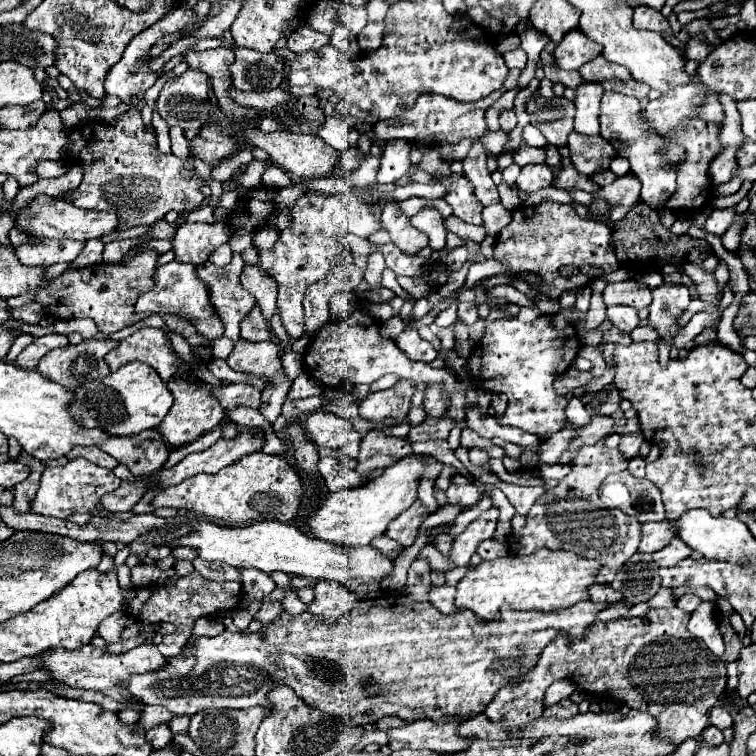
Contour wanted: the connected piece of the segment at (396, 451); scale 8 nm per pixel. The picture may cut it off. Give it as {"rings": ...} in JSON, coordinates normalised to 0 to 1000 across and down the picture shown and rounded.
{"rings":[[[489,569],[478,582],[475,597],[475,624],[512,619],[530,606],[546,601],[544,585],[538,579],[512,577],[504,569]]]}

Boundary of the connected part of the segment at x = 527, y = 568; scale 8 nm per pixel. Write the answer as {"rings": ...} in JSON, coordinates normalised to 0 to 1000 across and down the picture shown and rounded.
{"rings":[[[710,728],[702,735],[665,735],[649,743],[636,743],[618,762],[604,772],[604,791],[602,799],[610,807],[626,807],[636,820],[660,820],[660,804],[665,796],[673,796],[681,807],[708,807],[728,810],[750,804],[766,796],[779,794],[776,778],[787,772],[787,762],[795,751],[792,741],[776,741],[758,730],[747,728]]]}

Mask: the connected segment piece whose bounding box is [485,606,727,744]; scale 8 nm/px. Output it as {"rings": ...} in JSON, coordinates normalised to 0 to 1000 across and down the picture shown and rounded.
{"rings":[[[864,804],[856,810],[856,820],[835,817],[835,820],[808,820],[808,823],[784,823],[771,844],[761,841],[737,841],[724,854],[724,868],[716,862],[716,870],[710,881],[697,889],[694,902],[687,907],[665,907],[657,921],[647,929],[642,937],[642,947],[647,952],[668,952],[676,963],[716,950],[718,942],[718,918],[726,905],[737,899],[755,899],[766,905],[779,918],[808,918],[808,923],[816,923],[821,915],[827,915],[827,931],[832,937],[856,939],[872,952],[874,974],[882,979],[890,979],[893,984],[901,984],[909,976],[922,976],[933,960],[938,960],[938,939],[948,931],[954,915],[962,910],[962,889],[959,878],[930,852],[930,847],[919,844],[909,833],[911,812],[890,804]]]}

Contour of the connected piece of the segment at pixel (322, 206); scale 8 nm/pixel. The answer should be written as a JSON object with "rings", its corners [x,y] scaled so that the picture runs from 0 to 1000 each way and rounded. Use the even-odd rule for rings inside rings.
{"rings":[[[403,254],[396,259],[385,278],[388,294],[380,304],[369,307],[369,317],[364,320],[361,331],[343,333],[343,352],[356,360],[369,376],[369,394],[366,405],[372,410],[372,423],[380,434],[380,442],[390,450],[403,439],[401,431],[401,386],[409,376],[425,370],[425,365],[435,362],[435,354],[443,344],[443,336],[454,331],[454,325],[446,320],[448,312],[456,312],[459,307],[488,315],[493,307],[507,304],[504,294],[496,288],[493,278],[485,267],[475,265],[467,254],[454,254],[443,259]]]}

